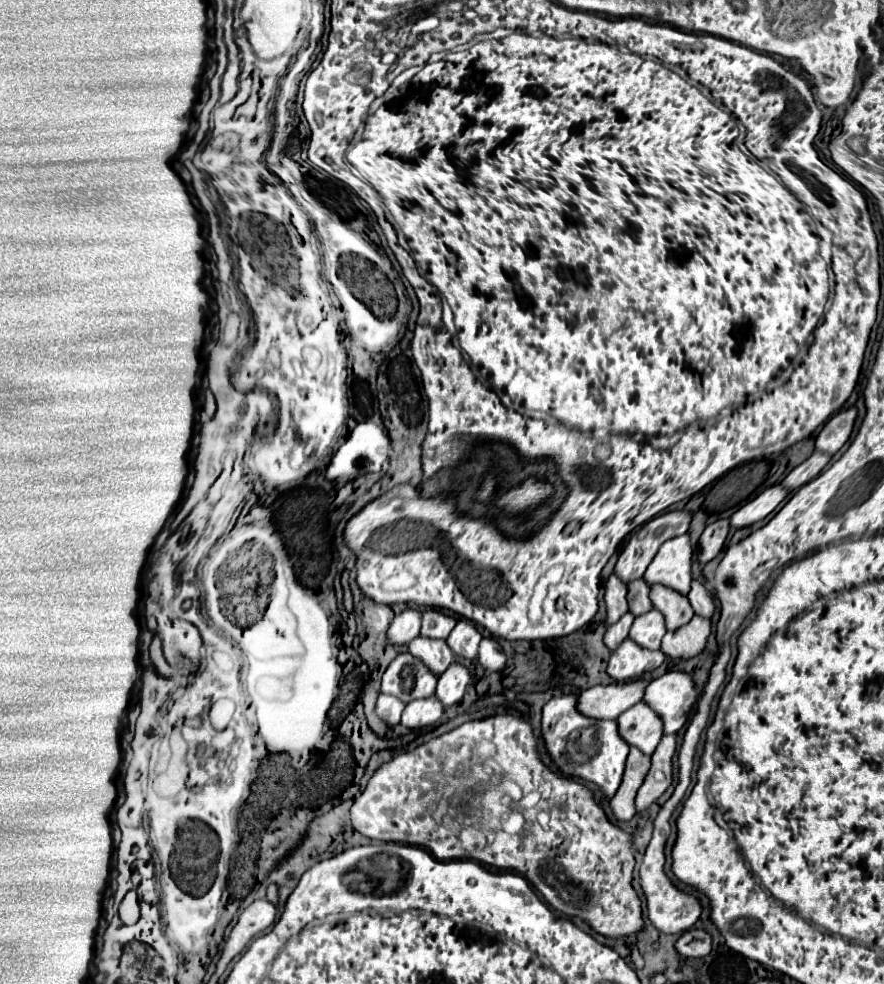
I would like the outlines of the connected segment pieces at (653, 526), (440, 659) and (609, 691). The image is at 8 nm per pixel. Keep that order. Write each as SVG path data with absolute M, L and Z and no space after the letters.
M673 510L649 520L639 532L629 538L627 546L621 550L615 564L615 574L623 582L641 578L643 570L647 570L651 564L651 558L655 558L659 546L669 538L685 534L691 526L691 518L693 512L689 510Z
M417 636L409 642L409 652L423 660L425 666L429 666L437 676L443 674L447 666L455 660L455 654L451 654L451 648L447 648L447 640L439 638Z
M633 680L593 686L579 694L579 712L597 720L617 720L619 714L643 700L643 688L649 684L651 680Z

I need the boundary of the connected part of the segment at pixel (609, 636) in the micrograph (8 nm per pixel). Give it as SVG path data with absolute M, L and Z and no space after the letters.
M631 612L623 614L623 618L619 618L619 622L611 624L607 628L607 634L605 634L605 646L609 650L615 650L627 636L629 636L629 630L631 630L631 624L633 624L635 616Z

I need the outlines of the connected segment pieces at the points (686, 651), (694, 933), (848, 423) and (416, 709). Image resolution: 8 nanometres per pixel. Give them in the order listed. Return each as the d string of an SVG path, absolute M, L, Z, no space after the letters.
M693 616L691 622L681 626L679 630L667 632L663 636L661 650L669 658L691 658L705 648L709 634L711 634L711 620Z
M691 928L681 934L675 948L685 958L703 958L711 952L711 934L703 928Z
M849 408L847 412L839 412L831 416L825 428L819 432L815 440L815 448L835 454L849 440L855 426L855 418L857 418L857 408Z
M417 698L415 702L407 704L401 716L401 724L407 728L425 728L437 722L443 714L443 704L437 698Z

